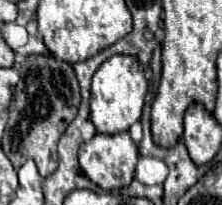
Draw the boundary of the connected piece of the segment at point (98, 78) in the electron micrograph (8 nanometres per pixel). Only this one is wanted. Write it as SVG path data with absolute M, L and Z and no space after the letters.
M114 54L96 70L92 78L90 120L102 134L118 134L128 130L142 116L144 98L148 92L148 80L142 64L132 54Z

